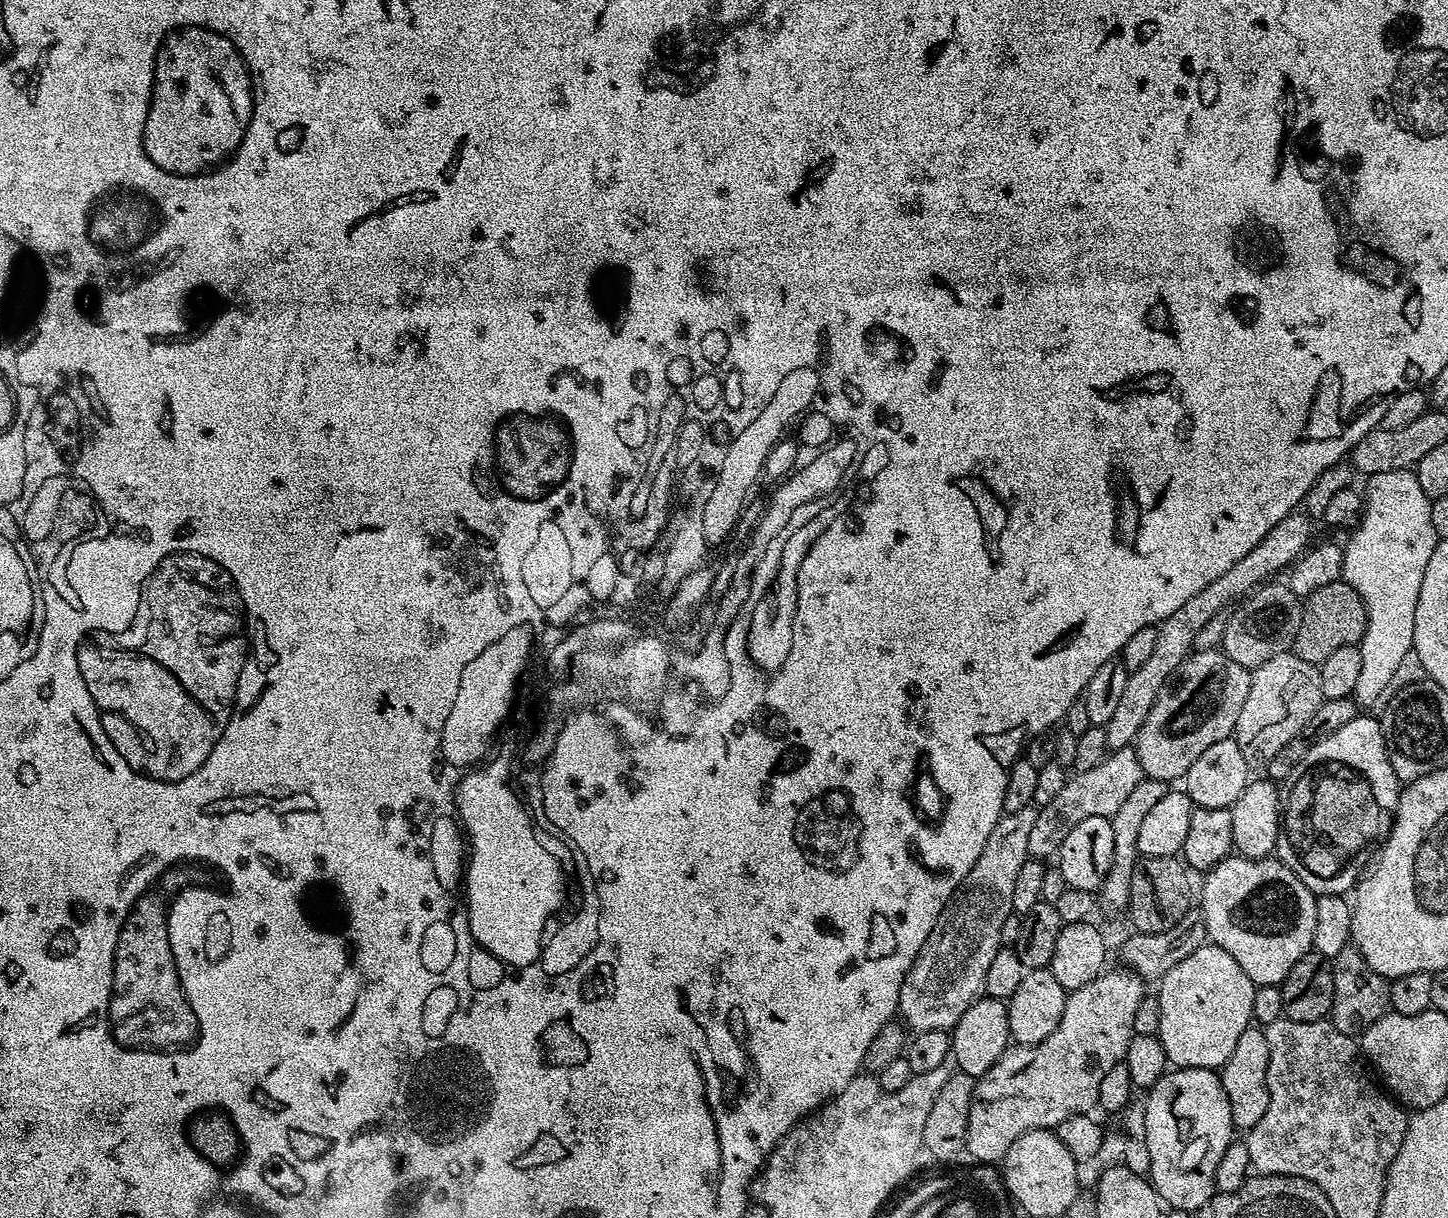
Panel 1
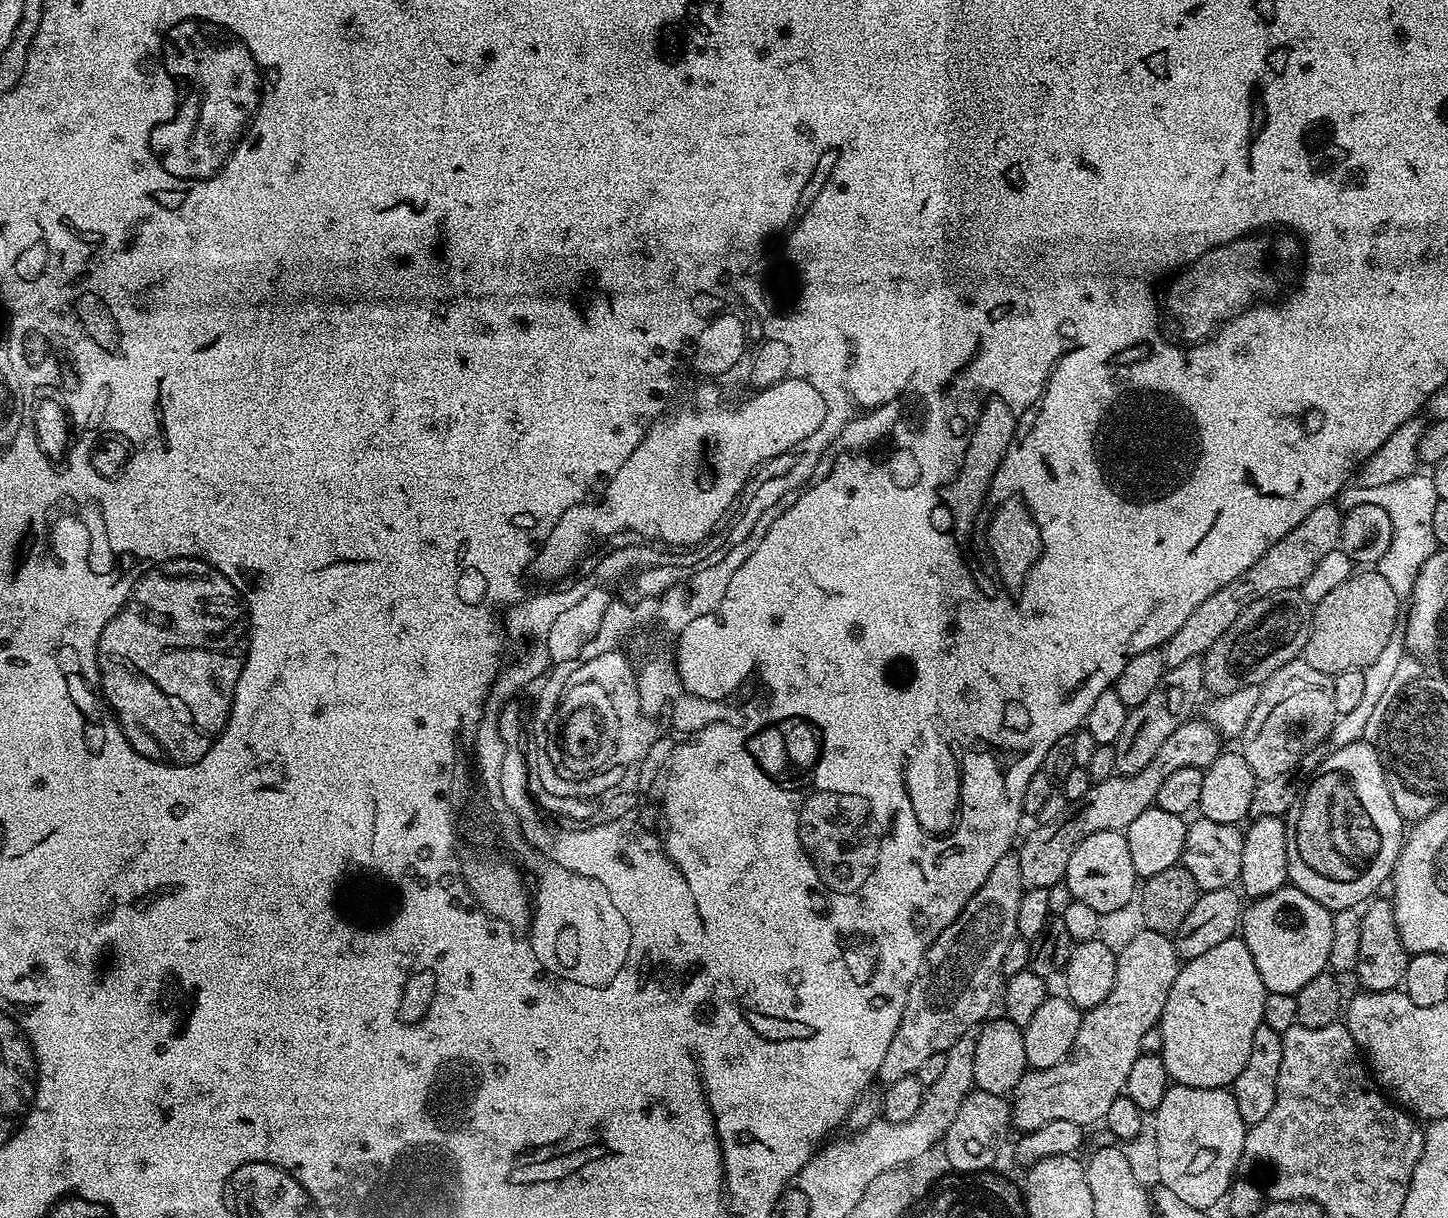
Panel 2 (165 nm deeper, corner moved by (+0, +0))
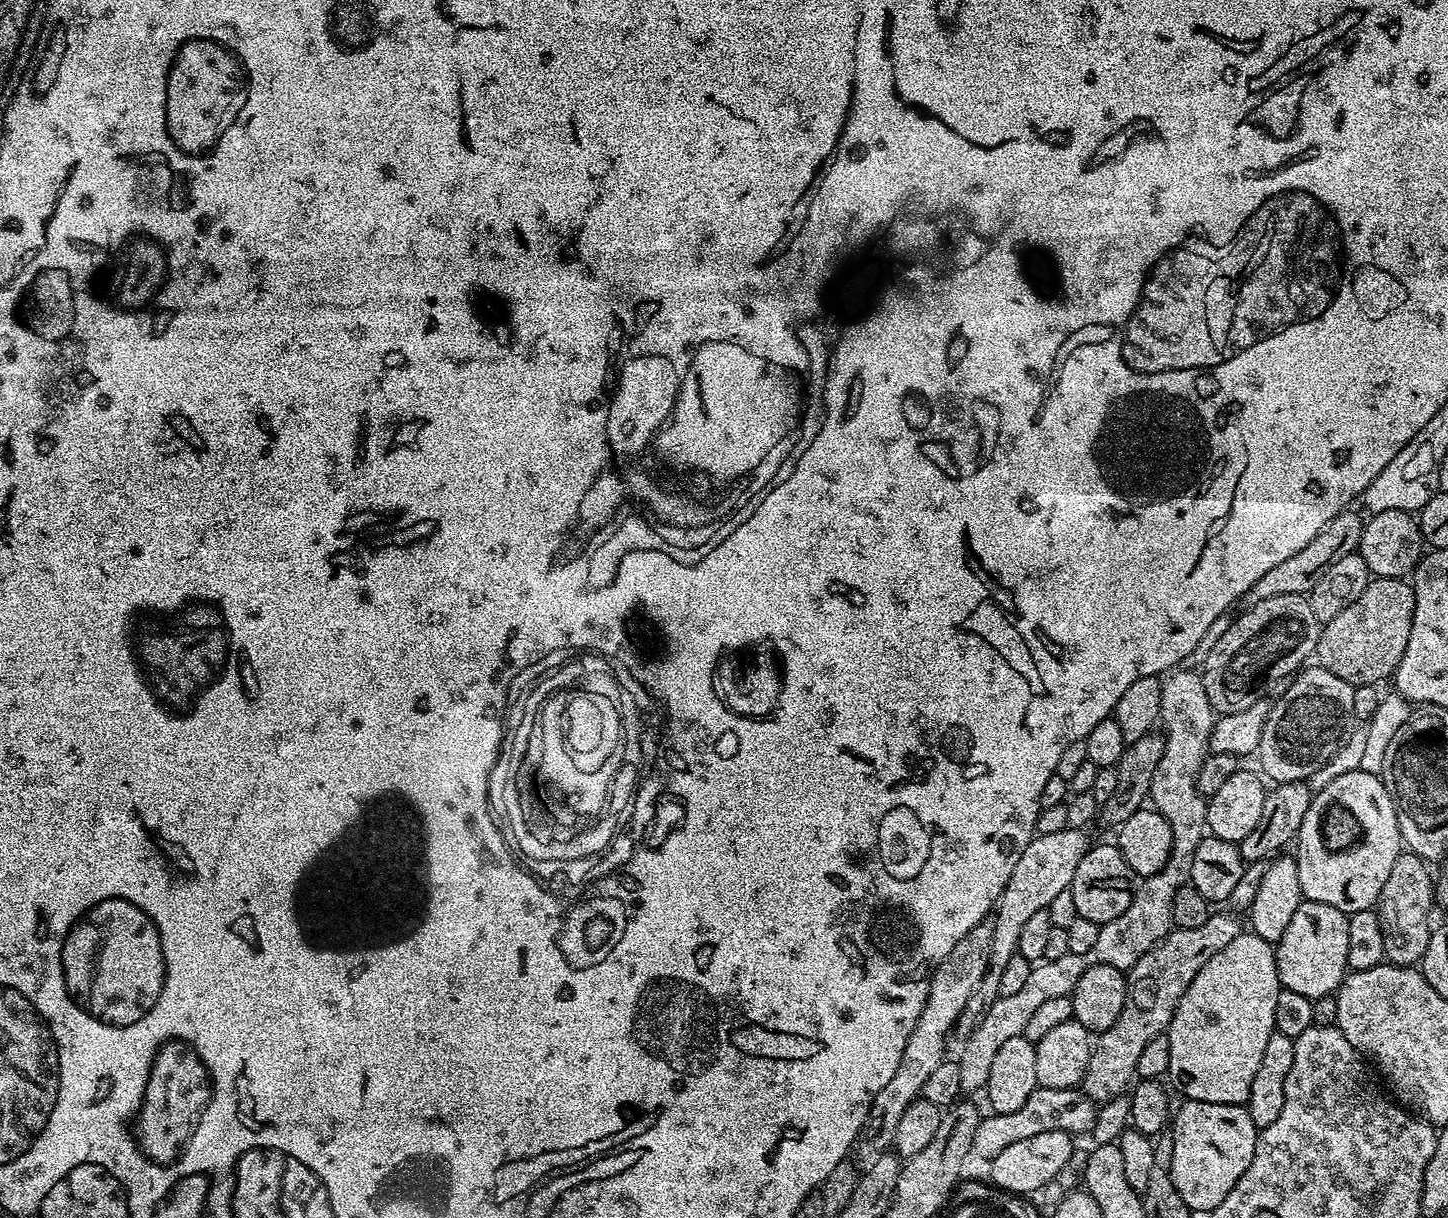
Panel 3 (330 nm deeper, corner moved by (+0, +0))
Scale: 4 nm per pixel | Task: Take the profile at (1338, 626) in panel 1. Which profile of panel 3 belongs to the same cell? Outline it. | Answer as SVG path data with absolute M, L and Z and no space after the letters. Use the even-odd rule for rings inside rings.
M1385 576L1369 579L1366 590L1342 610L1320 630L1320 641L1314 653L1319 667L1338 674L1352 685L1383 685L1383 680L1391 681L1396 667L1406 654L1406 642L1410 642L1410 626L1414 622L1414 602L1416 592L1407 579L1391 580Z

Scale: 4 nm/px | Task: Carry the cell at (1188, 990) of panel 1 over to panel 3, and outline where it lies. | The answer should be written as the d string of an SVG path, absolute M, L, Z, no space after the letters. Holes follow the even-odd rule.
M1250 930L1241 931L1230 946L1218 950L1218 954L1194 974L1194 982L1190 982L1186 994L1182 994L1166 1033L1170 1042L1167 1079L1172 1080L1171 1087L1176 1087L1184 1100L1247 1105L1250 1082L1254 1082L1254 1074L1262 1063L1266 1042L1270 1042L1276 1031L1274 1005L1278 1002L1280 989L1274 945Z

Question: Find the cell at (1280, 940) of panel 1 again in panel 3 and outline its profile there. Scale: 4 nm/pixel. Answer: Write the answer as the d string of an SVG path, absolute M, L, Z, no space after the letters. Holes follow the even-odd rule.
M1305 900L1294 910L1286 934L1276 941L1276 965L1281 988L1294 990L1294 994L1306 994L1312 1001L1331 996L1349 971L1346 949L1350 943L1348 916L1334 906Z

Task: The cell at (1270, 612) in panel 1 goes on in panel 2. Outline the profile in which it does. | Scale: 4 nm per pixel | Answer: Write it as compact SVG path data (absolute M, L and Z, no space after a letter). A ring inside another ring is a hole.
M1282 590L1246 606L1246 610L1210 646L1202 659L1204 662L1204 687L1213 697L1228 696L1243 687L1263 684L1282 666L1297 659L1310 638L1312 608L1296 590Z

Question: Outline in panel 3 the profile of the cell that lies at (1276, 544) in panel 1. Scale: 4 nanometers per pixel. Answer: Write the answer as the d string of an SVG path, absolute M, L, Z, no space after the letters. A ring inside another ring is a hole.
M1352 511L1339 512L1328 523L1327 528L1323 528L1313 540L1306 542L1306 546L1302 546L1302 550L1298 550L1298 554L1293 554L1290 558L1286 558L1286 562L1274 566L1274 570L1262 574L1262 578L1258 578L1258 582L1254 582L1254 586L1250 586L1250 590L1244 595L1243 603L1251 606L1262 602L1266 598L1304 596L1311 592L1312 587L1318 582L1318 578L1322 578L1324 571L1334 561L1338 558L1346 558L1346 554L1359 549L1365 517L1363 515L1359 516L1358 513Z

